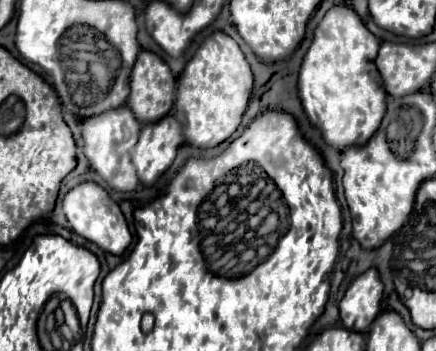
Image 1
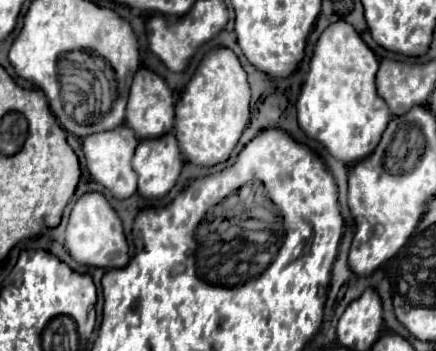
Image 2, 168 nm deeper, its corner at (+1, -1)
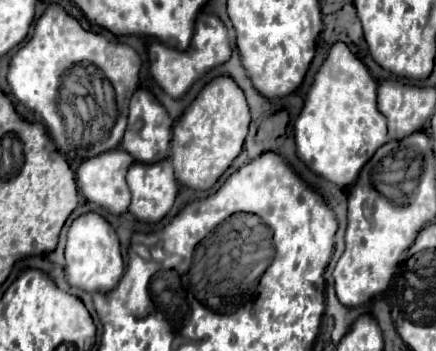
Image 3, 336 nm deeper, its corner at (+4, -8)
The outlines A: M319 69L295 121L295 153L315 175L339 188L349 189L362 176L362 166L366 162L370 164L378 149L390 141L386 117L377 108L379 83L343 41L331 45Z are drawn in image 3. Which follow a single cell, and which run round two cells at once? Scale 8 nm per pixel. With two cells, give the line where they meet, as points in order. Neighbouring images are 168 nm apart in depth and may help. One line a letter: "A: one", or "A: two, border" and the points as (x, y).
A: one

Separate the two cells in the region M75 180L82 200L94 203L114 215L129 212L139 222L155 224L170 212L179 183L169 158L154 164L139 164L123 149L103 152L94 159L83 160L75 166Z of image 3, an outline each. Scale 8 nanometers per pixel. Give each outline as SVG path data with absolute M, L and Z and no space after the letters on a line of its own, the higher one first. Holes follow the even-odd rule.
M121 148L103 152L94 159L83 160L82 163L76 164L75 180L82 200L94 203L114 215L126 213L131 201L126 173L129 172L132 164L135 164L135 160Z
M169 158L154 164L135 162L126 173L126 183L131 193L127 212L148 224L160 222L170 212L180 187Z

